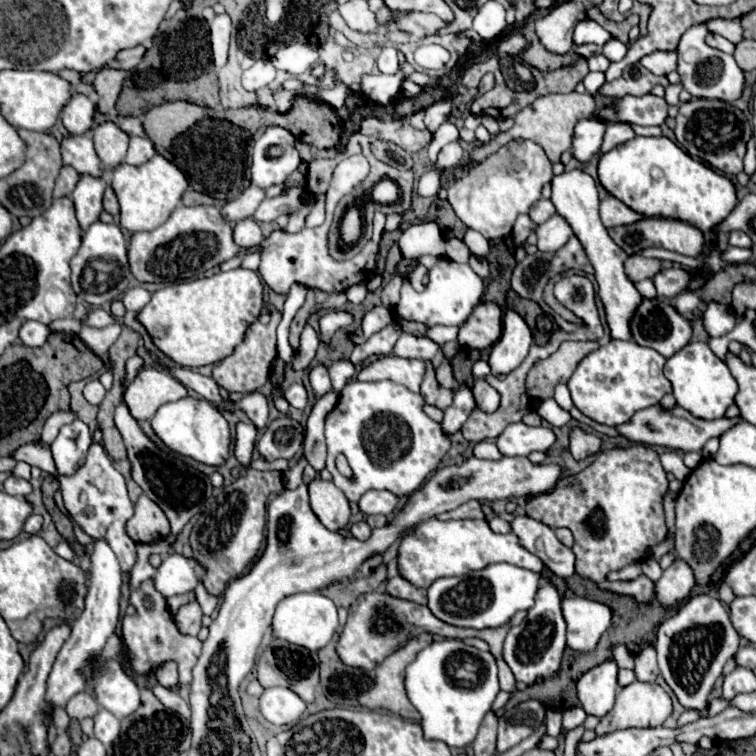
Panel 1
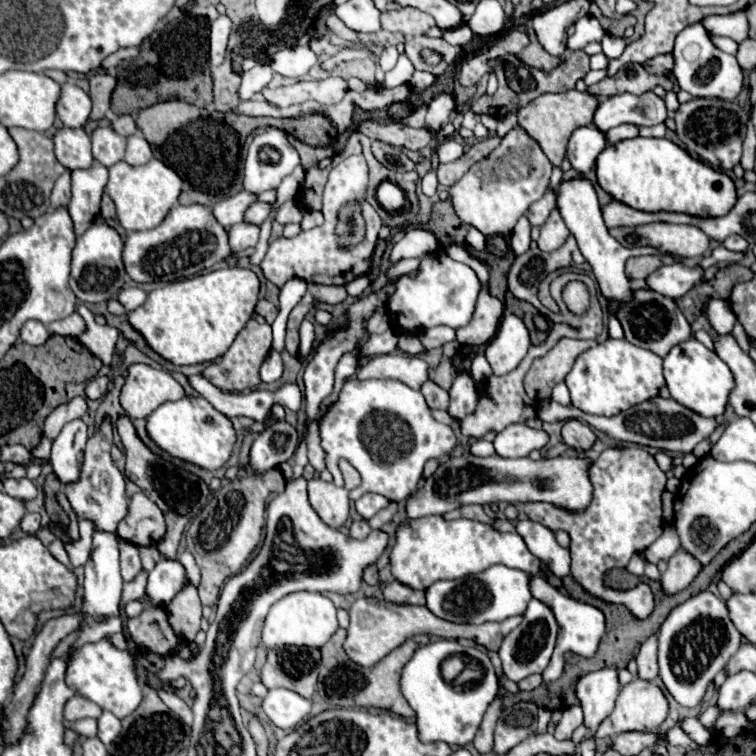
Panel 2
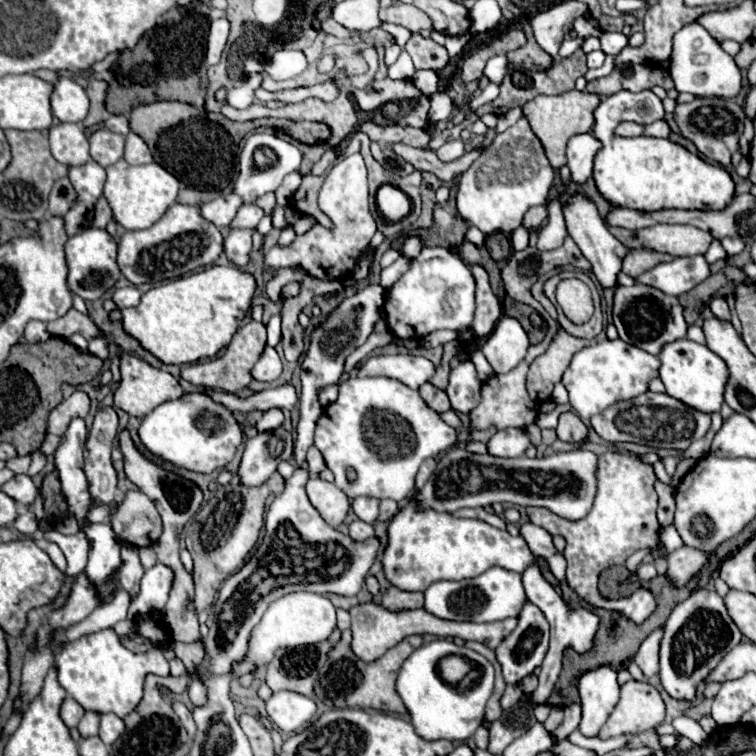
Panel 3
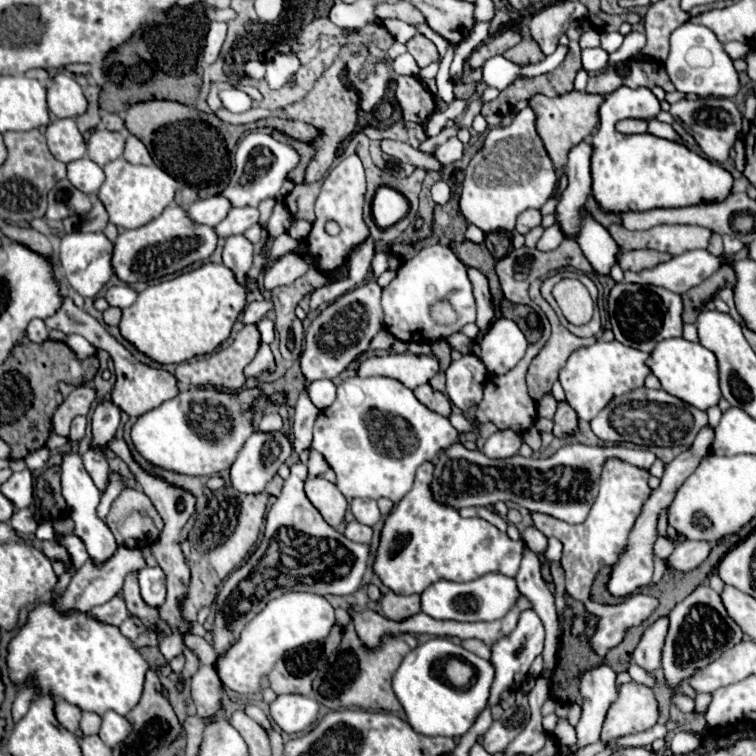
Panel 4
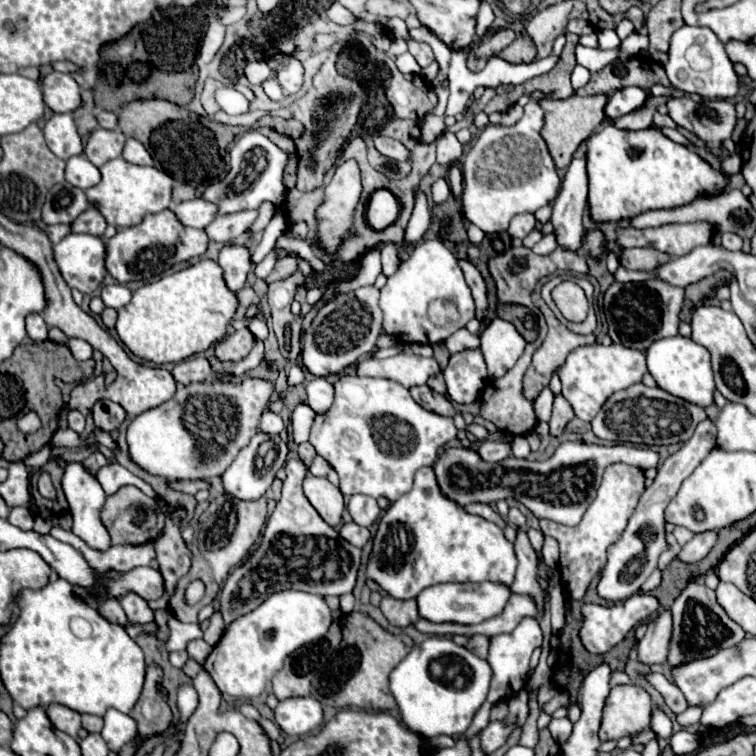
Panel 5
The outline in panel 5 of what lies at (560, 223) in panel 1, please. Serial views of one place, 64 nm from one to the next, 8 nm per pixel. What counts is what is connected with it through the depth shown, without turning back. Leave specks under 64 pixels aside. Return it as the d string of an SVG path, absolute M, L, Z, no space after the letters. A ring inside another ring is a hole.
M550 232L550 234L546 234L532 250L534 250L536 254L550 254L550 252L554 252L556 248L558 248L558 244L556 244L556 234Z

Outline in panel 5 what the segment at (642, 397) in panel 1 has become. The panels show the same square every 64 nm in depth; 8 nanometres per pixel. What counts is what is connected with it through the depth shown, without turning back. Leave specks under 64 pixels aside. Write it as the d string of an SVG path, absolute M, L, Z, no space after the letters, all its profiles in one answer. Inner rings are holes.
M592 344L570 352L566 362L560 366L558 376L562 380L562 396L570 402L578 418L590 422L604 406L608 396L642 382L646 372L646 356L640 350L626 348L622 344Z

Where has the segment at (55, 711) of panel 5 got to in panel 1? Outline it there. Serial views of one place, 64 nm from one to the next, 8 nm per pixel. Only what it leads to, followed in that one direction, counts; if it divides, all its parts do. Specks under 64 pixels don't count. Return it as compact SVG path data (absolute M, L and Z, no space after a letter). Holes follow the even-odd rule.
M78 692L76 696L72 696L68 700L68 708L66 708L70 718L76 720L84 720L84 718L92 718L98 712L98 704L92 700L92 696L88 692Z

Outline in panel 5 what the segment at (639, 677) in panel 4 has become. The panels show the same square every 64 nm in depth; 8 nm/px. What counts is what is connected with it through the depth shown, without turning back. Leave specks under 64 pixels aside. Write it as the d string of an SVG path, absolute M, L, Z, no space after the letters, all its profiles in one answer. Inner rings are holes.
M653 672L647 675L646 679L661 693L663 699L668 702L668 708L674 714L682 714L688 708L688 702L684 700L684 694L680 692L680 688L676 688L676 684L672 684L663 674Z

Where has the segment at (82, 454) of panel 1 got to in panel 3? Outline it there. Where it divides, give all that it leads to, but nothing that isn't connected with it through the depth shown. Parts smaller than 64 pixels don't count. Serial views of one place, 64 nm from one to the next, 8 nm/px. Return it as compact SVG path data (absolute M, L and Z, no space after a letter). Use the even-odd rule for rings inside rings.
M74 418L60 438L60 444L54 452L54 464L62 482L62 492L70 506L70 512L78 518L80 524L86 520L92 498L88 492L88 482L82 472L82 452L86 444L86 424L82 418Z

